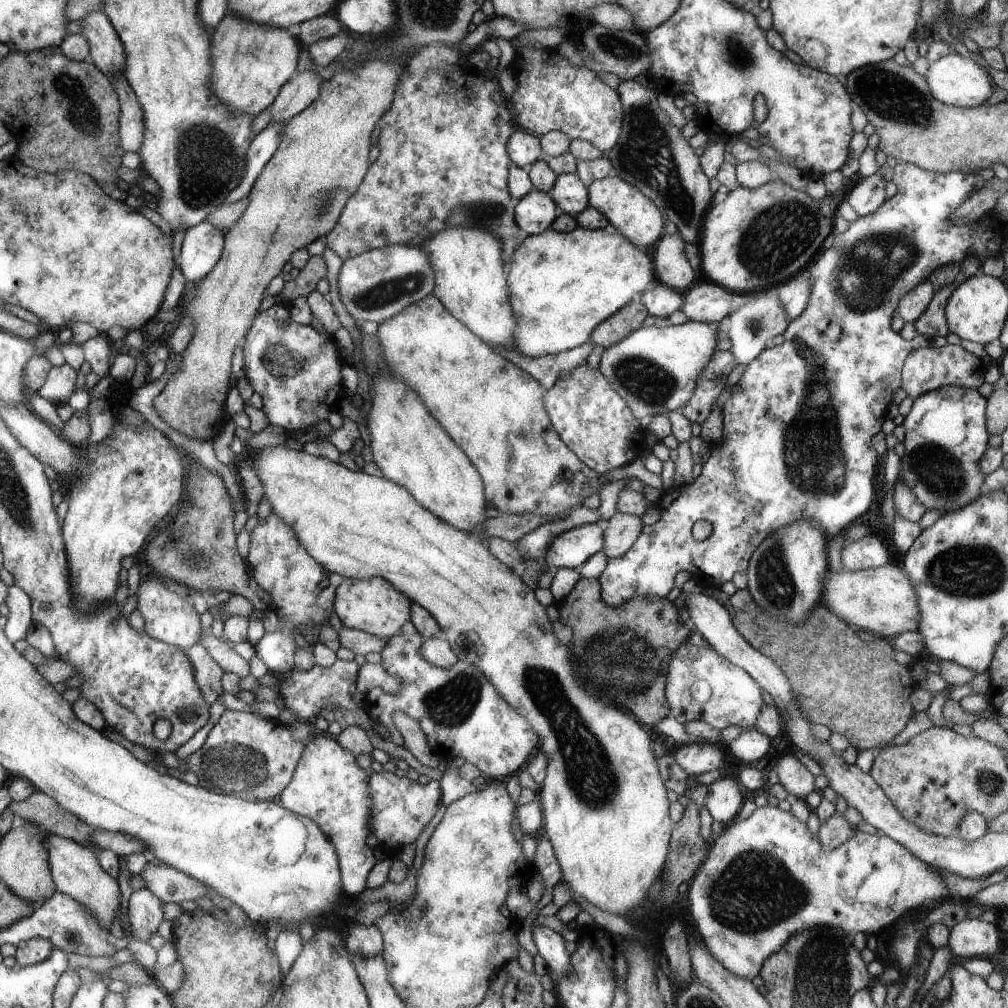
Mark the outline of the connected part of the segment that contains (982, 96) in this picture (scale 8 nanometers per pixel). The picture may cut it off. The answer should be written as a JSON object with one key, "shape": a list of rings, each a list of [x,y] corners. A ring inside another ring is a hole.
{"shape":[[[952,53],[936,62],[929,63],[928,77],[925,78],[931,92],[939,101],[955,107],[976,108],[986,105],[988,98],[995,90],[995,84],[989,73],[969,57]]]}

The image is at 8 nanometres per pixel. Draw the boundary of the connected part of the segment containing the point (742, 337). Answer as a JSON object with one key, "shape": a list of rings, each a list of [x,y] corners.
{"shape":[[[775,289],[748,294],[746,304],[742,304],[733,314],[729,314],[721,320],[721,324],[725,327],[732,343],[730,351],[735,354],[737,365],[745,364],[746,366],[771,345],[770,342],[774,336],[783,334],[784,331],[788,330],[789,322],[785,305],[781,303]]]}

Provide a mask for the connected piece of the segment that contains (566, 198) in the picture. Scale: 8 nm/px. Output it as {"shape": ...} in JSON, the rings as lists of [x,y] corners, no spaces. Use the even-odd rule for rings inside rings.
{"shape":[[[576,173],[559,174],[549,192],[566,214],[578,216],[588,206],[586,186],[580,179]]]}

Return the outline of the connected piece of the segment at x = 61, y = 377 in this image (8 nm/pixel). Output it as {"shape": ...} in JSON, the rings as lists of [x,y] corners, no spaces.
{"shape":[[[68,364],[52,367],[48,373],[47,380],[37,390],[40,396],[52,401],[55,406],[68,403],[69,396],[76,388],[76,370]]]}

